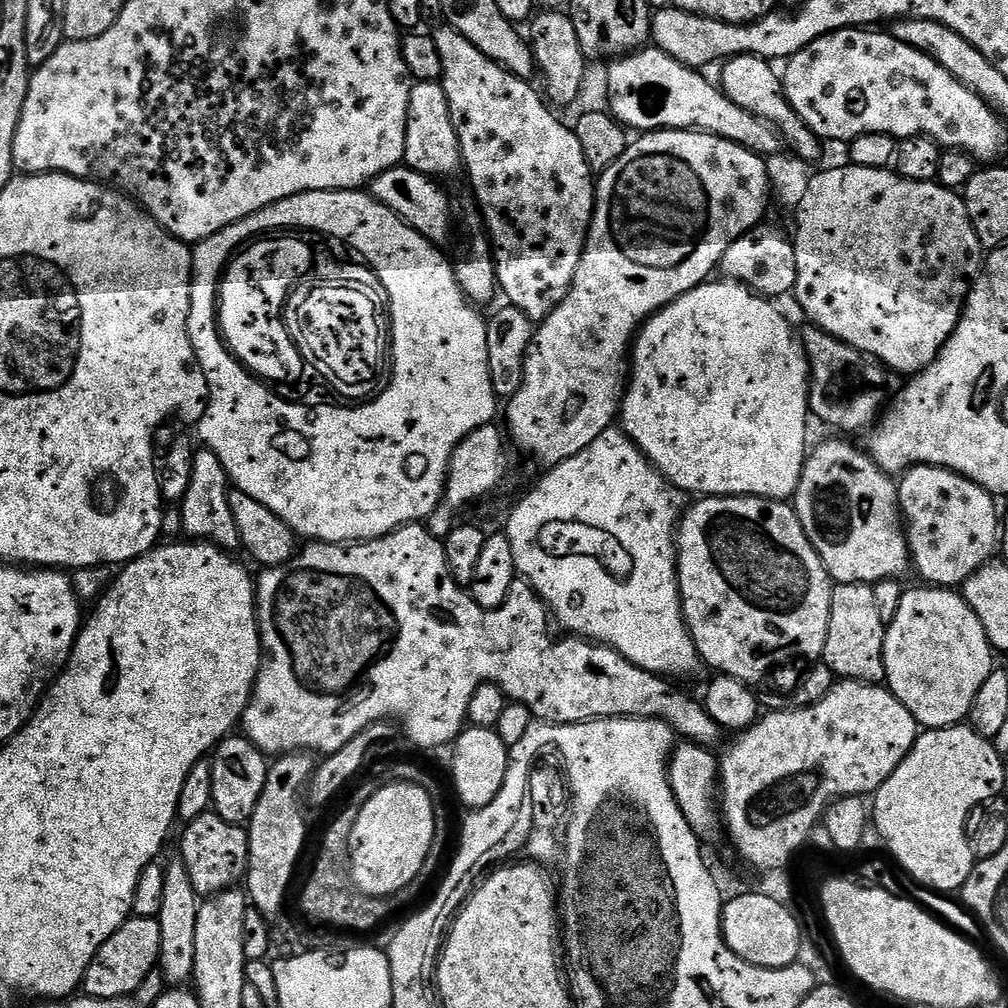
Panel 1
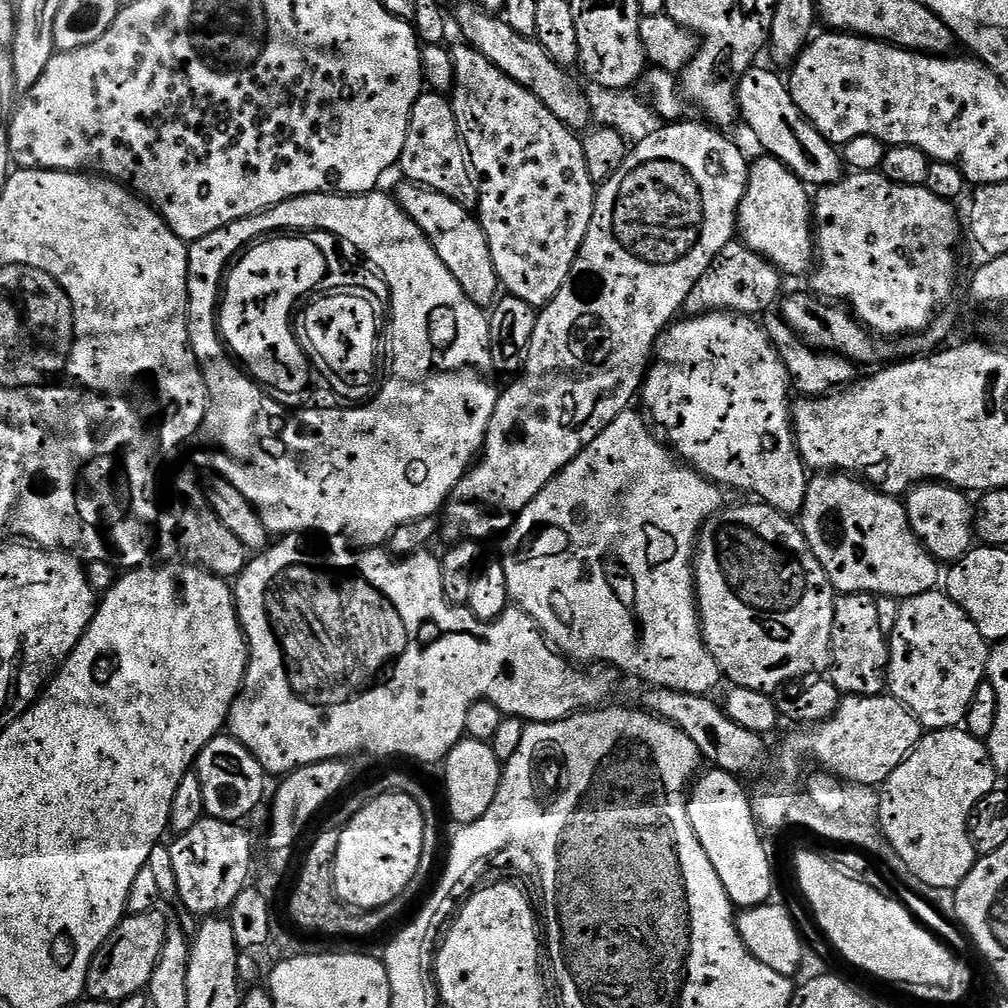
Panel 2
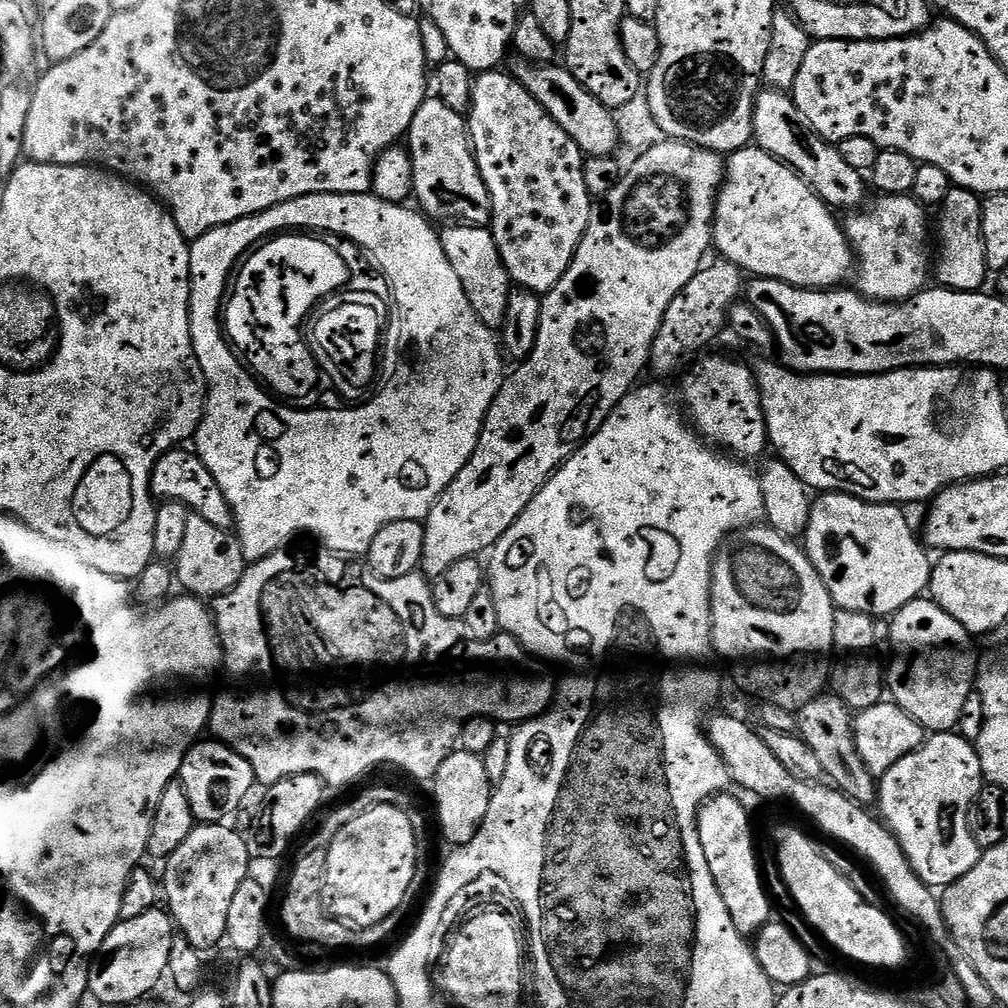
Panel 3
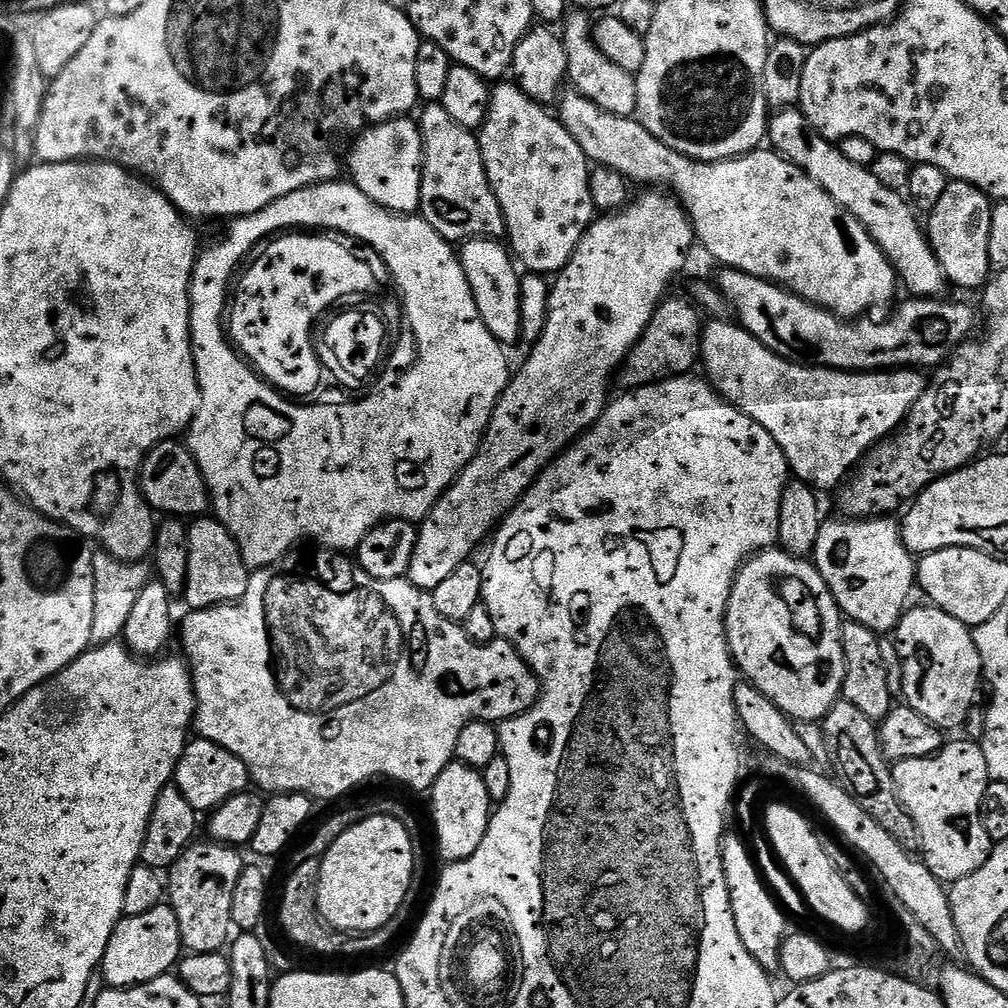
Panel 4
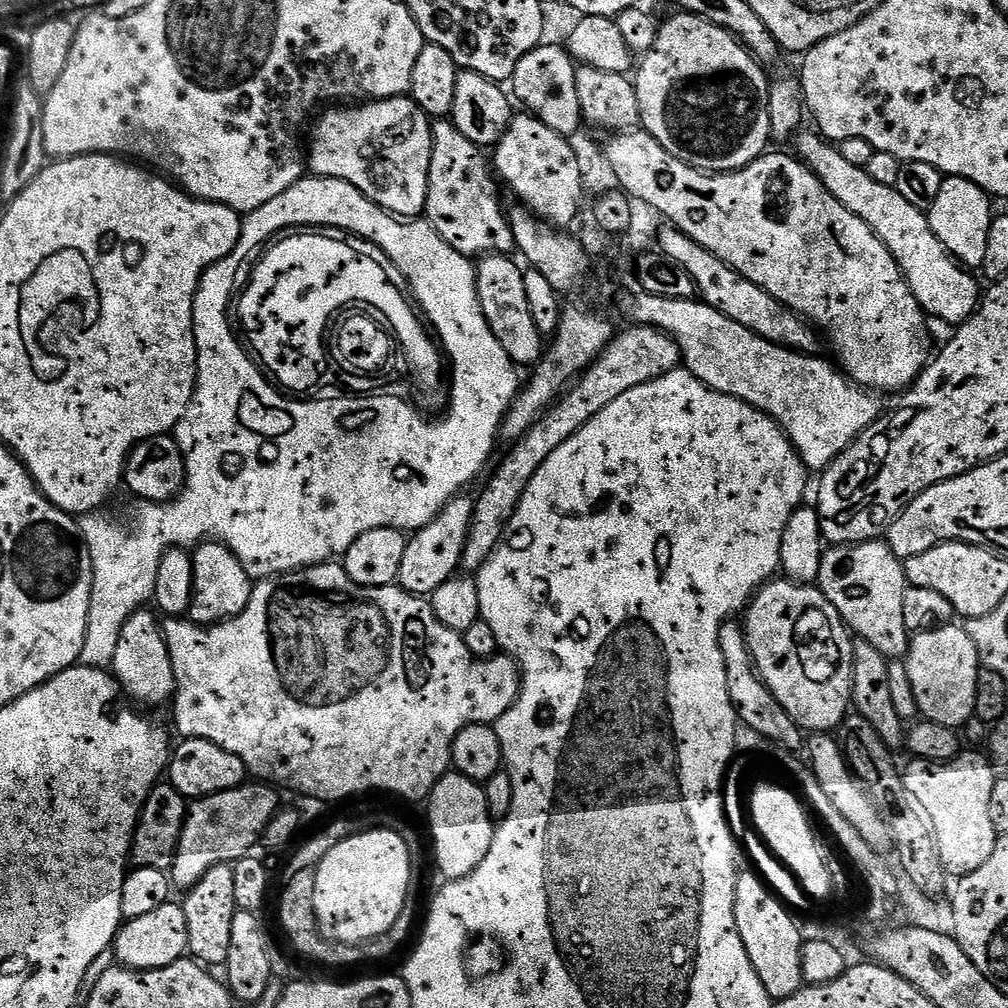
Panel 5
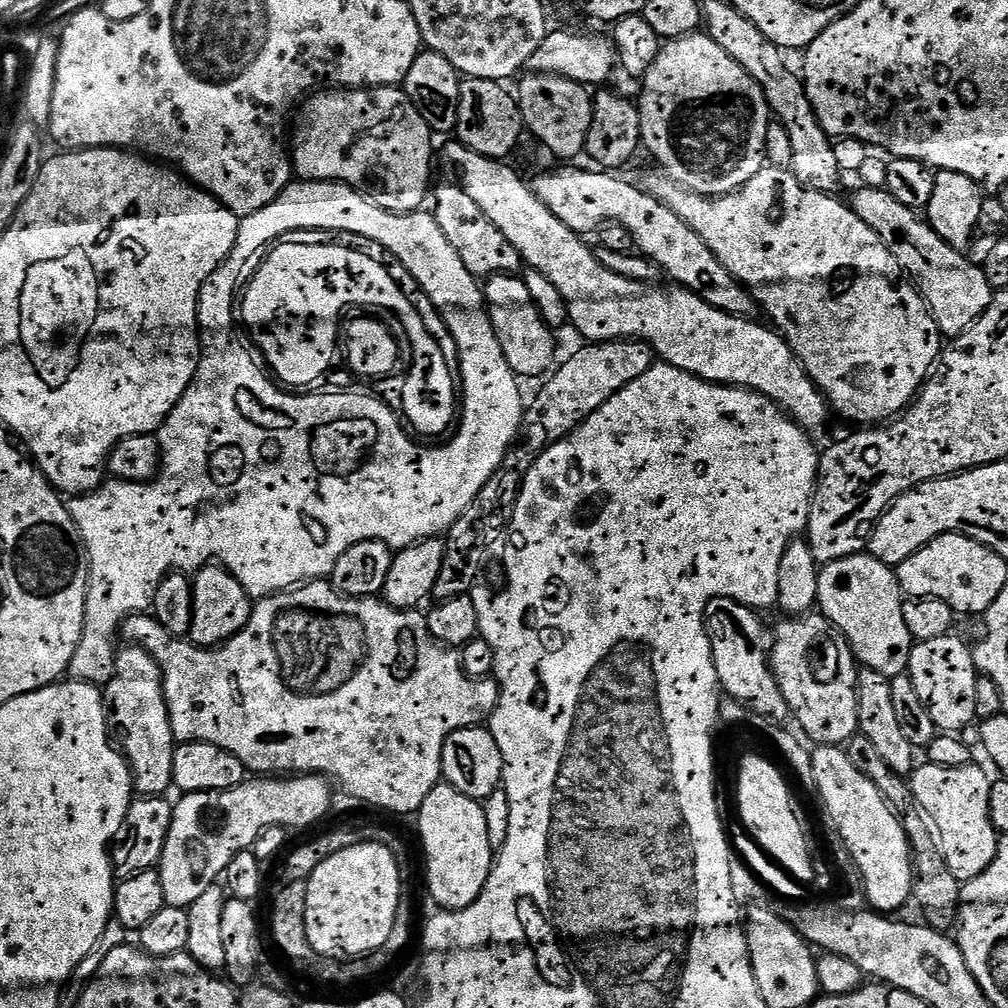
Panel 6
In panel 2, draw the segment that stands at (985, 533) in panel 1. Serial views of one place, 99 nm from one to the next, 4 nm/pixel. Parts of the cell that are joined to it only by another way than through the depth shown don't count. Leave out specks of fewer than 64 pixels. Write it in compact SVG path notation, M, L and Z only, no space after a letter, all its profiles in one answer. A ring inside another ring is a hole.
M939 482L917 484L906 496L908 521L912 533L918 537L929 554L937 562L959 562L974 547L974 504L959 488Z

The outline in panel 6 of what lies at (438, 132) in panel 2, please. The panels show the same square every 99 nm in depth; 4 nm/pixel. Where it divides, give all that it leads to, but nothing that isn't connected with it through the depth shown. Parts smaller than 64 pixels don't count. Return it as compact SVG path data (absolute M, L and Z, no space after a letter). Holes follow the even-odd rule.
M455 182L444 184L440 189L435 189L436 208L434 215L438 226L442 226L442 234L446 234L446 242L454 246L458 258L462 258L462 266L470 270L470 274L477 278L491 278L505 274L516 274L521 271L522 261L518 250L510 246L510 238L490 222L490 218L482 212L482 206L466 194L466 190Z

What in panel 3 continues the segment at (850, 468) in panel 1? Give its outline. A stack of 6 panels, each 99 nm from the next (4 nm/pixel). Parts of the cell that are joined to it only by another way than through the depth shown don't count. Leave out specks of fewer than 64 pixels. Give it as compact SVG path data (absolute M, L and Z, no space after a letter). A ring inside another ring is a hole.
M825 492L815 497L808 529L802 534L802 547L812 559L813 566L820 572L820 577L826 582L826 586L830 590L832 600L836 603L837 609L845 612L864 612L867 616L873 618L891 618L895 616L898 610L902 610L902 606L906 606L912 600L921 599L929 591L932 582L932 570L934 567L933 557L930 555L929 549L912 533L912 528L908 525L908 520L904 517L905 509L895 504L868 504L865 500L859 500L857 496L849 496L847 492Z

